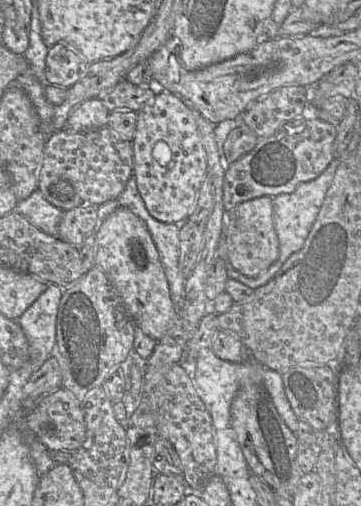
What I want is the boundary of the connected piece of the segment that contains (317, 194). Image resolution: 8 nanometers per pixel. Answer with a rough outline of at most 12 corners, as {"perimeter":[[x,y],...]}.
{"perimeter":[[340,159],[294,192],[272,197],[277,260],[257,277],[235,270],[222,241],[227,275],[264,286],[298,252],[316,220]]}

